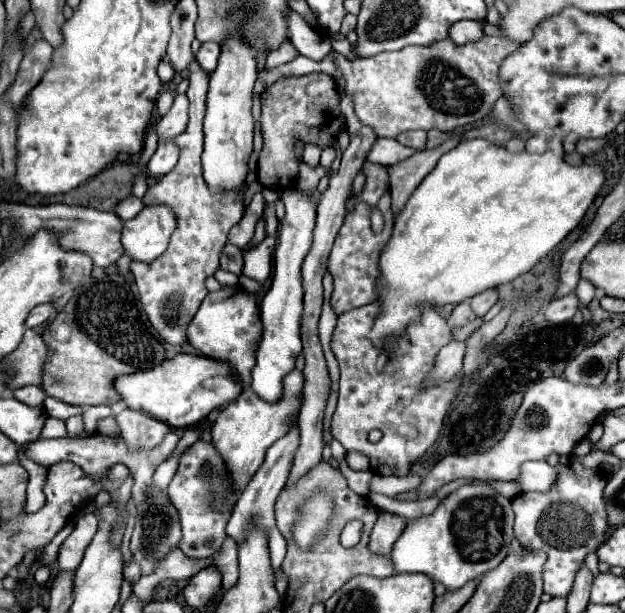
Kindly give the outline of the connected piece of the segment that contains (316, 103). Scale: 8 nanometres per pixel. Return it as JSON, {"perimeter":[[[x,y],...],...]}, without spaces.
{"perimeter":[[[305,74],[305,76],[283,76],[275,84],[267,86],[261,94],[261,134],[263,150],[257,164],[257,180],[263,188],[289,190],[299,176],[299,156],[295,152],[295,142],[315,144],[319,148],[335,148],[339,134],[345,130],[347,122],[339,110],[337,82],[329,74]]]}

